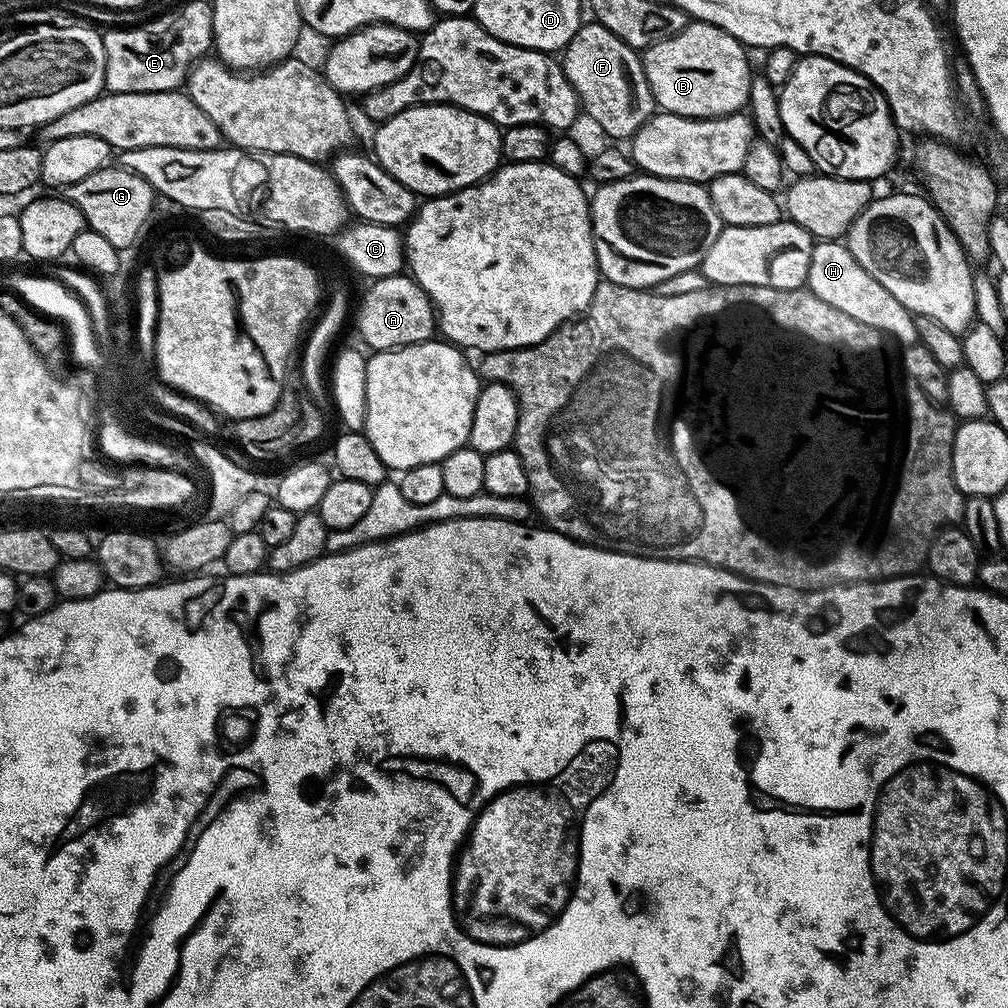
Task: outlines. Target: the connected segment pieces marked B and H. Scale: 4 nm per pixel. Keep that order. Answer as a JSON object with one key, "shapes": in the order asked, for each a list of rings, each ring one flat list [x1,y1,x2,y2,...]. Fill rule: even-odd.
{"shapes":[[[689,22,678,34,643,49,642,59,646,82,663,111,695,120,709,120,715,116,729,116,731,112,741,111,748,104,754,70,748,65,747,54,749,55,745,45,739,44,718,26]],[[822,240,813,243,808,270,809,292,822,298,822,302,830,302,834,310,842,310,842,314,850,314,854,322,862,322,874,330,884,333,885,337,901,340,901,345,917,343,916,316,881,286,862,266,858,266,858,258,850,254,847,243,840,240]]]}

